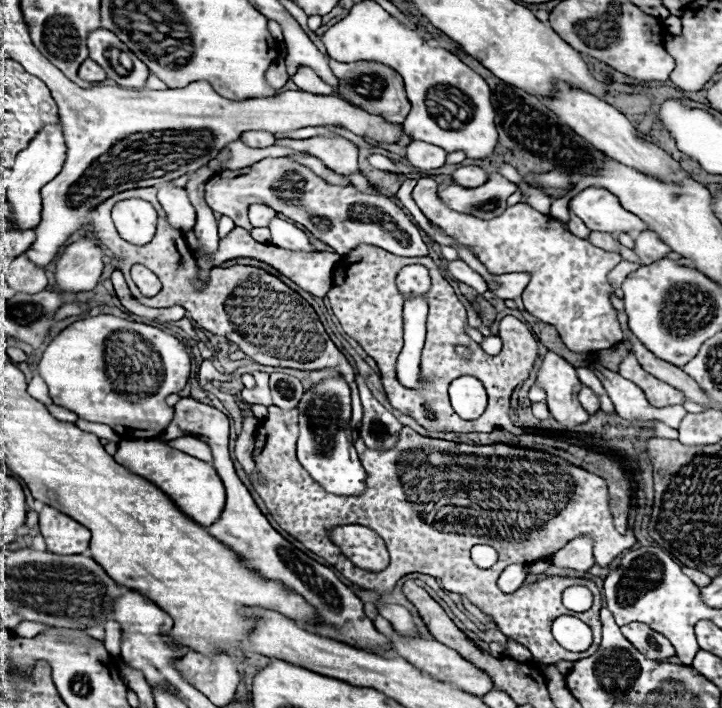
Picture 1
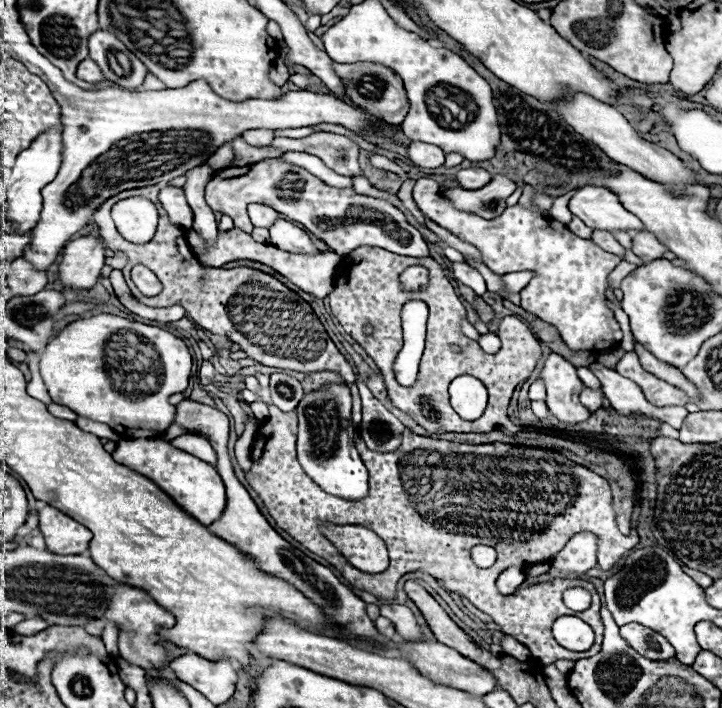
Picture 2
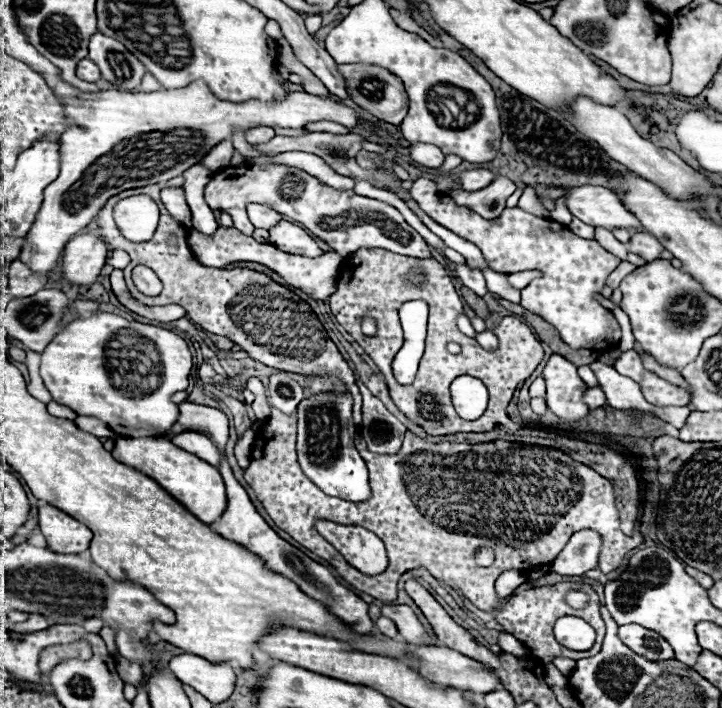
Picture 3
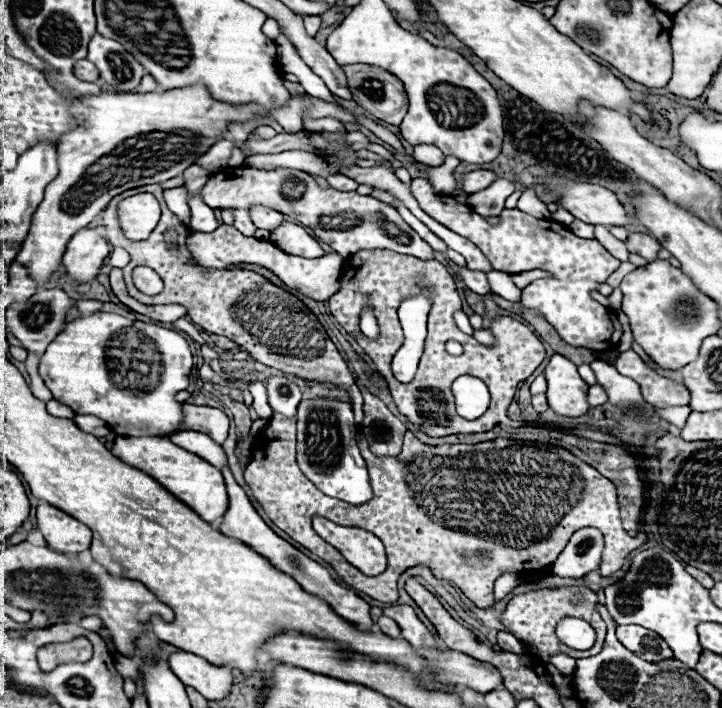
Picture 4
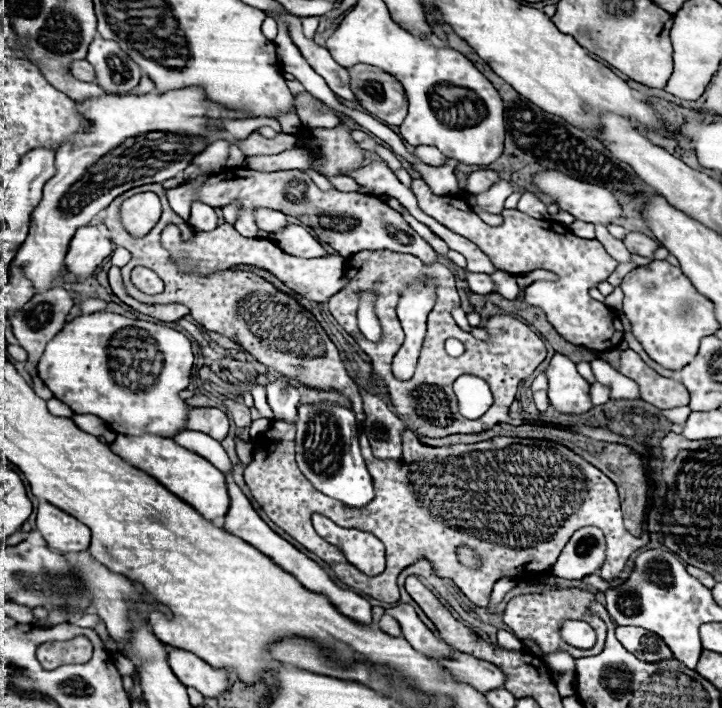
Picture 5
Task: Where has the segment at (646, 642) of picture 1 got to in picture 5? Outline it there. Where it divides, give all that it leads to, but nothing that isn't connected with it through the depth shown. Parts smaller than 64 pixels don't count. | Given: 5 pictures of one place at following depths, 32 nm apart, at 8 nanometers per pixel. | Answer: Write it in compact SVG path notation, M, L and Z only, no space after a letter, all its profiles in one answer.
M618 626L616 628L616 638L622 642L622 646L636 654L640 660L644 662L660 662L660 660L670 660L672 652L670 648L664 644L664 640L660 640L660 636L638 628L638 626Z

